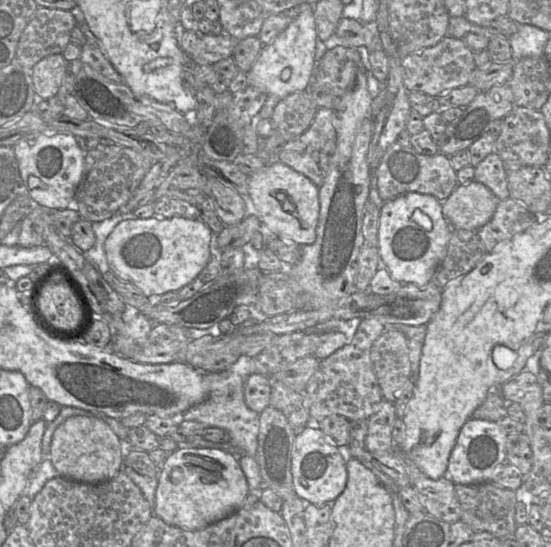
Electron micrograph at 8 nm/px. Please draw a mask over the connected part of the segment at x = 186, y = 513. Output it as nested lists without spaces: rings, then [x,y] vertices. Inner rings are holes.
[[[178,448],[158,467],[153,514],[167,524],[196,531],[216,523],[235,511],[249,495],[249,486],[238,456],[213,448]]]

